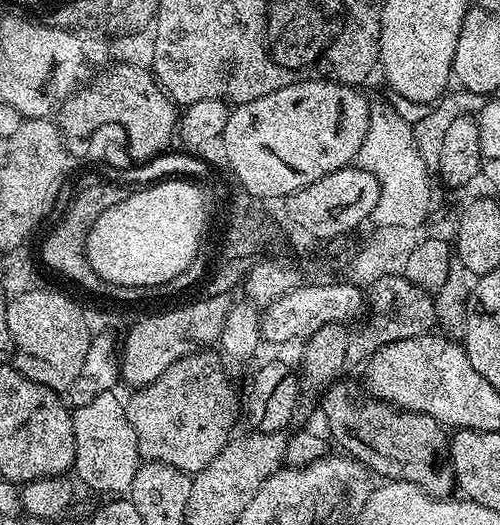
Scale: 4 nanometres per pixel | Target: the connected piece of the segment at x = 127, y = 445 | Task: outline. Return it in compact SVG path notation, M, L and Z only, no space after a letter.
M115 390L104 392L72 411L76 442L75 478L90 490L101 491L104 497L120 497L131 492L134 473L138 473L142 462L138 437L134 425L130 425L125 400L116 395Z

